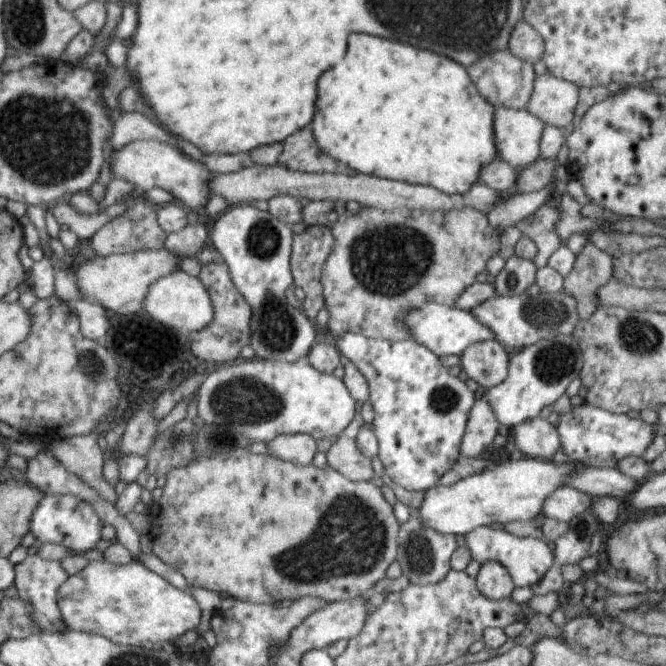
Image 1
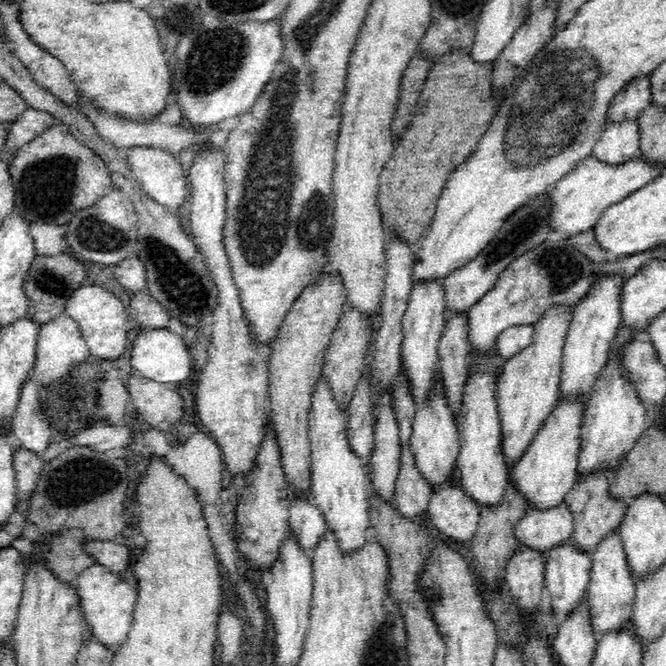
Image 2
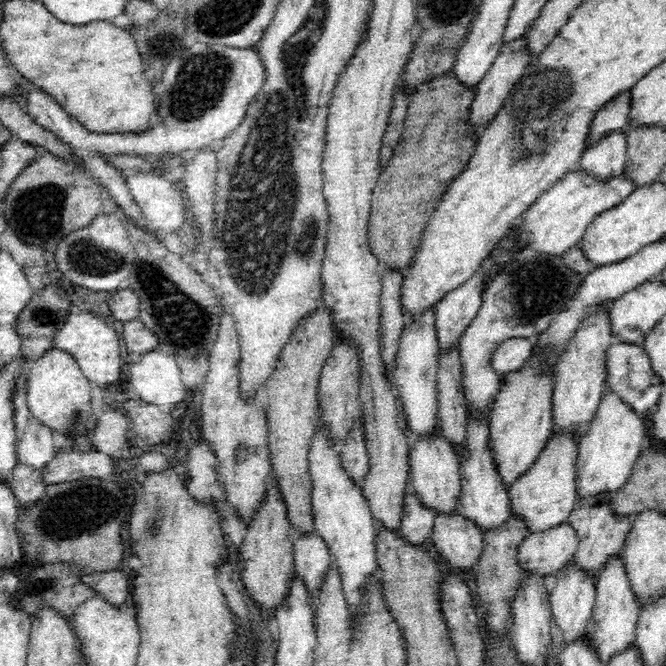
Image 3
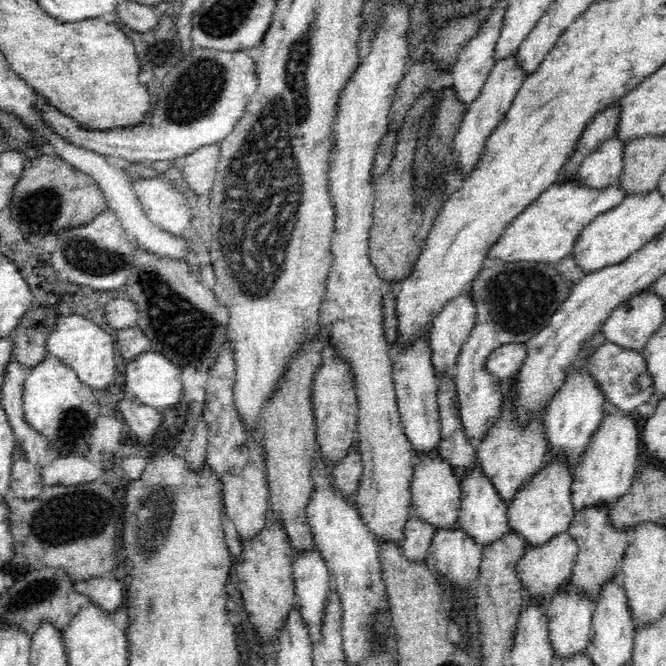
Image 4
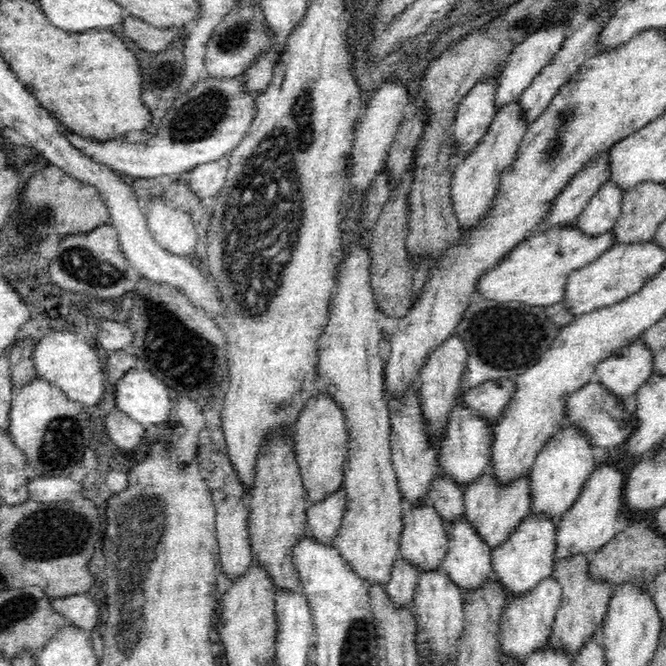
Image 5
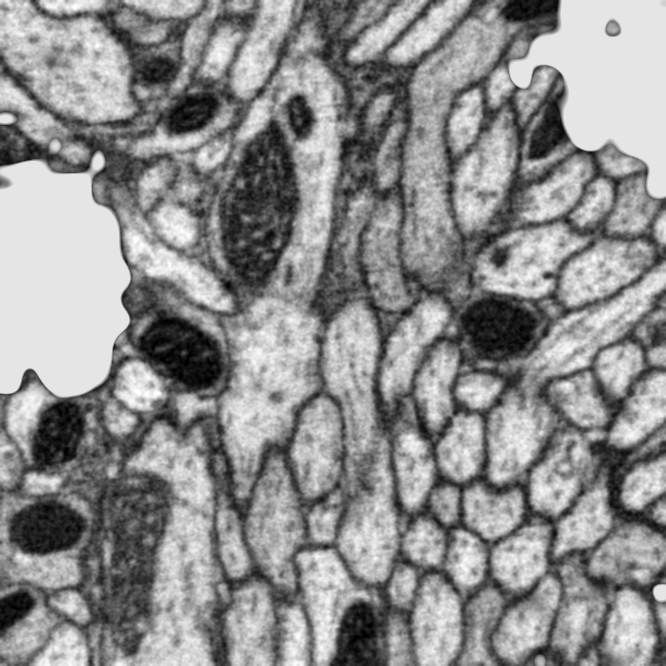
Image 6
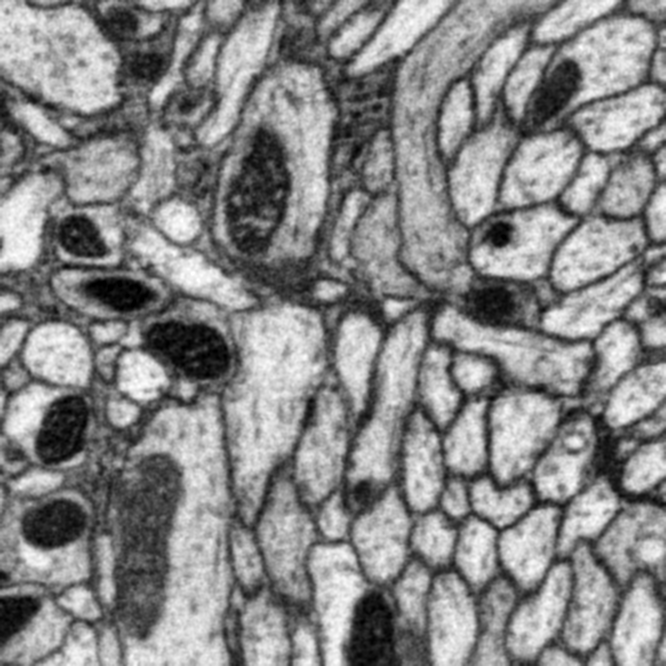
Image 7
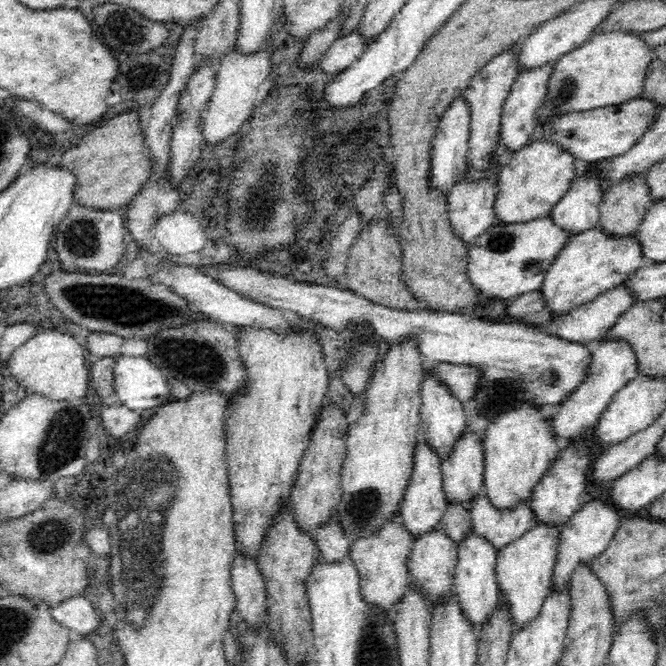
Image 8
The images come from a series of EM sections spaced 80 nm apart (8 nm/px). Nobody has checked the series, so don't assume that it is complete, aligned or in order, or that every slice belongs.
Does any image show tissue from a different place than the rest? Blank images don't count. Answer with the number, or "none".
1

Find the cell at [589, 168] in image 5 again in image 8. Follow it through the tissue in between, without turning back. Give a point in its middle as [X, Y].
[539, 176]

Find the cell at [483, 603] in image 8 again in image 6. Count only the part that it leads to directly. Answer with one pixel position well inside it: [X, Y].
[468, 559]

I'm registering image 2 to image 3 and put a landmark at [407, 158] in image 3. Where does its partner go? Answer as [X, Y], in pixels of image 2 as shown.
[416, 145]

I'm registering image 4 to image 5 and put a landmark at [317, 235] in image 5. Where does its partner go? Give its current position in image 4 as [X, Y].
[316, 211]

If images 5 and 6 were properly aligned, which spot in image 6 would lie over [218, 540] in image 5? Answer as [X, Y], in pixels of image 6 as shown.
[219, 529]

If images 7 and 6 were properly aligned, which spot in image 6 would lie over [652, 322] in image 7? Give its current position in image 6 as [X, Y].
[648, 353]

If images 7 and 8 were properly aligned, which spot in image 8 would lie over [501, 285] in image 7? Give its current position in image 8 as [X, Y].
[502, 292]

